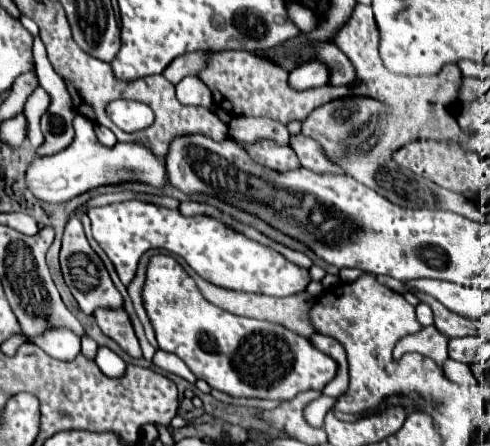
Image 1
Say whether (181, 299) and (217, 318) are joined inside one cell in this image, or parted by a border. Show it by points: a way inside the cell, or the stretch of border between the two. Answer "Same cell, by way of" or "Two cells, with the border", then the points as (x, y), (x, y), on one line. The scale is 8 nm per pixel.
Same cell, by way of (198, 317)

